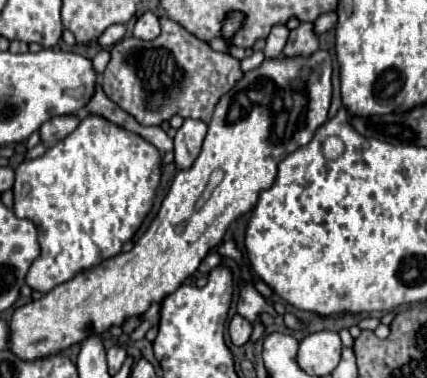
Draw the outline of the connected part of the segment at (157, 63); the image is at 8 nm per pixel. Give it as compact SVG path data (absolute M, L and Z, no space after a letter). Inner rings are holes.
M162 16L160 26L162 32L154 40L126 36L110 48L112 58L102 74L106 96L132 114L142 126L160 126L174 114L210 122L218 98L242 78L240 62L230 54L214 52L206 42L198 40L170 18Z

